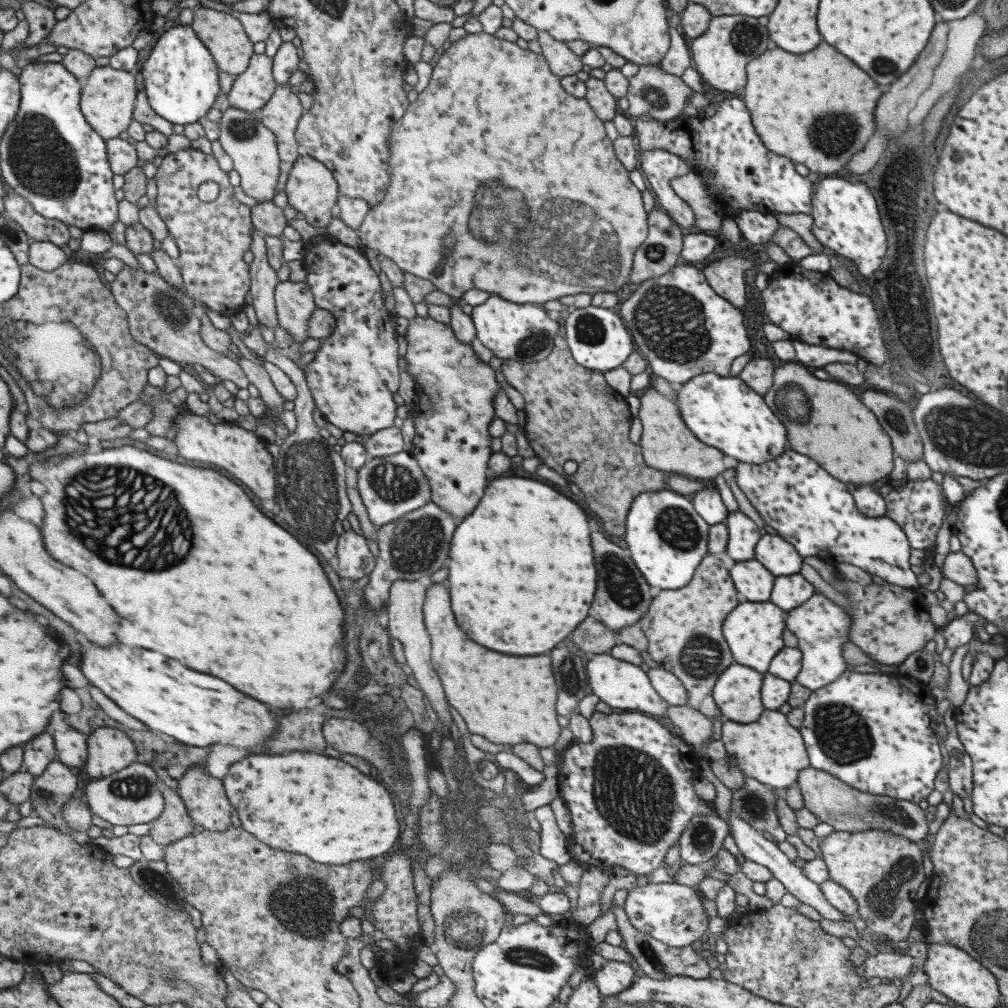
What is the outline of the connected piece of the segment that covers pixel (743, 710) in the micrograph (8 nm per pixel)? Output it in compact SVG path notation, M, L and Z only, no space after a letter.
M732 663L717 677L712 695L724 719L752 723L764 711L760 699L764 673Z

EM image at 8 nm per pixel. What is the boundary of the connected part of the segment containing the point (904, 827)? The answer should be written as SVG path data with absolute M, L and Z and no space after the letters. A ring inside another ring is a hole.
M810 766L800 770L797 773L796 782L801 792L801 800L809 812L812 812L819 820L819 822L826 822L830 824L834 831L845 832L861 832L867 829L881 829L882 831L892 832L894 835L904 836L907 840L914 843L926 836L928 831L928 821L925 819L925 810L923 804L911 803L905 800L891 799L885 796L875 797L865 792L860 792L847 786L841 782L837 777L831 776L826 772L815 770Z

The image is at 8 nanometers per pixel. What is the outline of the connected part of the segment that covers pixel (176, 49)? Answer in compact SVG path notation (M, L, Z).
M176 25L165 30L155 42L147 60L139 72L143 76L143 92L149 107L155 114L173 124L191 124L206 116L220 92L218 70L205 46L195 37L189 25Z

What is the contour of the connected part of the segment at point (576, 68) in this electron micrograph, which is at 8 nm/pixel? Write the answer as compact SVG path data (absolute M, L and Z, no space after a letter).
M543 31L536 32L536 41L541 50L540 54L553 75L561 78L575 75L581 71L580 58L569 51L566 43L554 40Z

